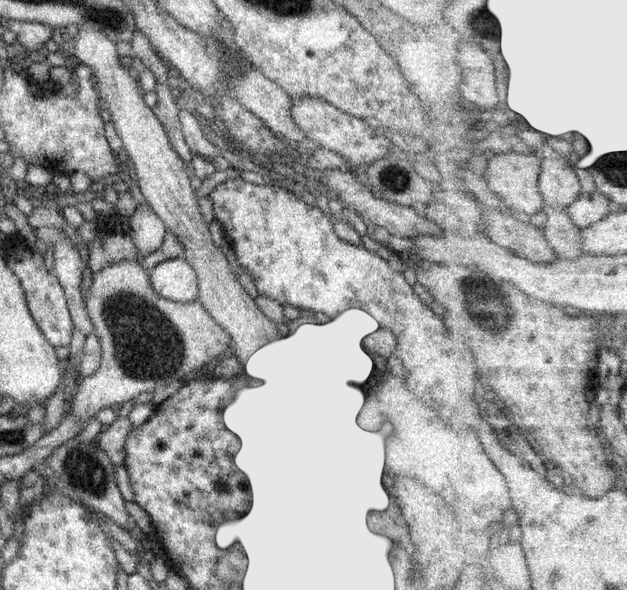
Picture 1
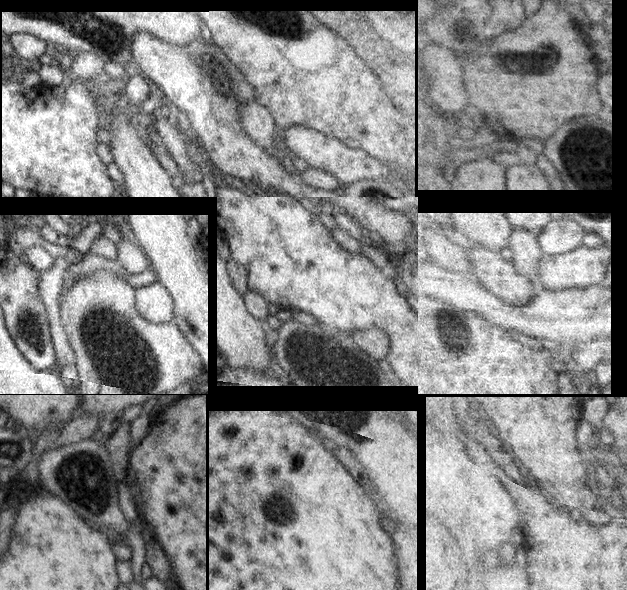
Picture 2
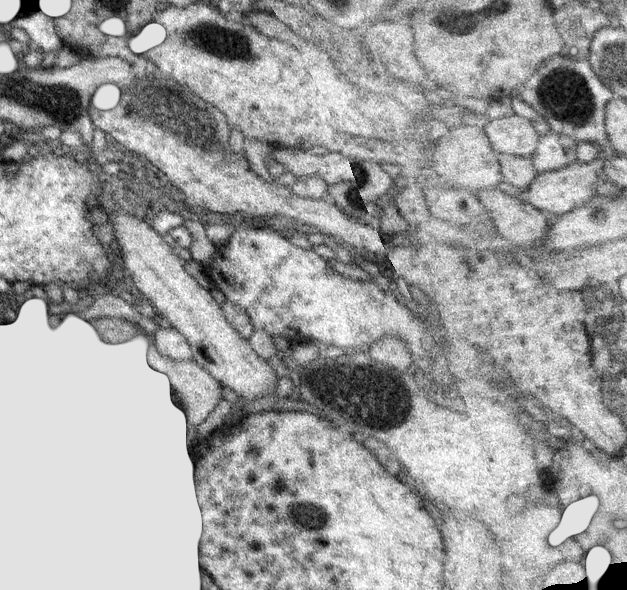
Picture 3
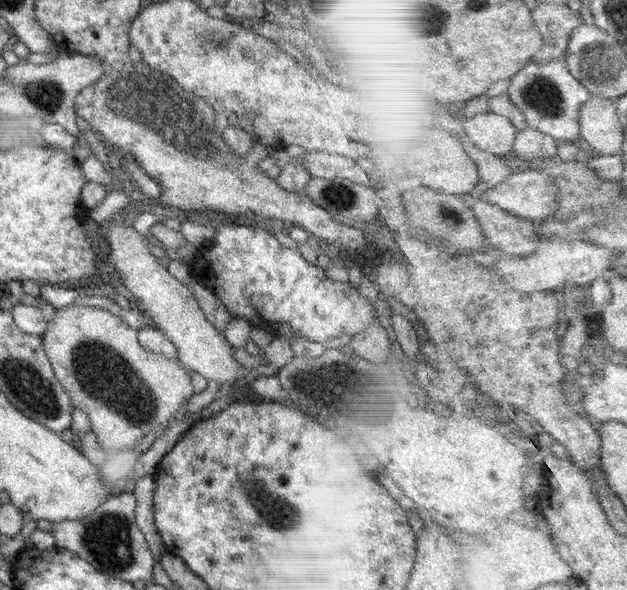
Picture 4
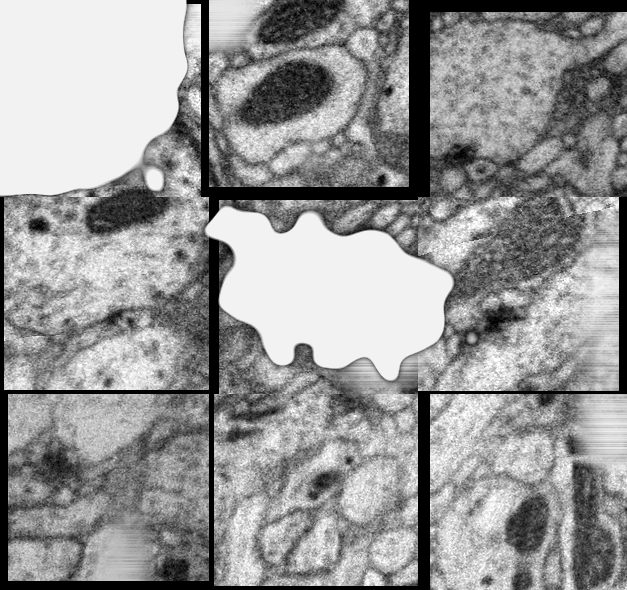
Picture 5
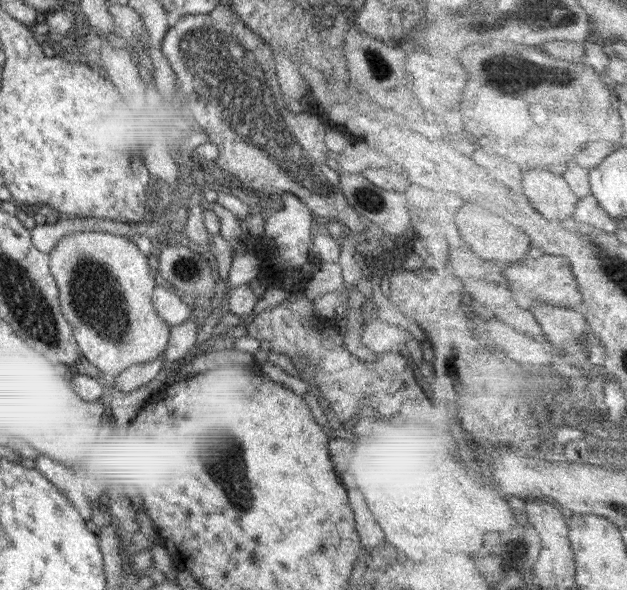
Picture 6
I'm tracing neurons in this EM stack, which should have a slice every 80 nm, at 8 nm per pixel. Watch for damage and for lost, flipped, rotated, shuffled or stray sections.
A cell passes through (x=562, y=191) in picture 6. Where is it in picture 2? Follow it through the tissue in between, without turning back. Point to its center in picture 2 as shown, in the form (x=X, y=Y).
(x=529, y=185)

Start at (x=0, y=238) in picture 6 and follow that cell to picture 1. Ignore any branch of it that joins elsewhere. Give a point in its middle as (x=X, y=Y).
(x=44, y=297)

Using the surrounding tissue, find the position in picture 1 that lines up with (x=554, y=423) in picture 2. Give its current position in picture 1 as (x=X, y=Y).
(x=566, y=404)

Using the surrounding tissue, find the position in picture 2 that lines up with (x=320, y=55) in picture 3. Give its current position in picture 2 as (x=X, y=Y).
(x=373, y=76)

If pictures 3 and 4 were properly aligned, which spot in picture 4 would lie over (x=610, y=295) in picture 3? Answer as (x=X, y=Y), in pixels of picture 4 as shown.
(x=585, y=296)

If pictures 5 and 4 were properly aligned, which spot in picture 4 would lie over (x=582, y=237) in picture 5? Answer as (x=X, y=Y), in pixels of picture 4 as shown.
(x=141, y=68)

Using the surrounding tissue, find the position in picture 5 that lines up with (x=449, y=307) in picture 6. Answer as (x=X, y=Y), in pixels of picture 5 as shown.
(x=295, y=438)

